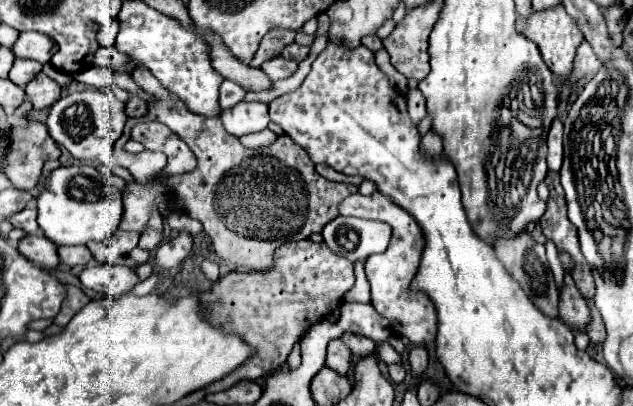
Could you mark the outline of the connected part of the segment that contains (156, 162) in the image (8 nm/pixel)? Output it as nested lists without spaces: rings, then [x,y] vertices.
[[[136,117],[128,119],[126,127],[124,127],[124,133],[122,137],[118,139],[116,147],[114,147],[114,157],[116,157],[116,165],[120,167],[126,167],[138,181],[146,181],[150,177],[154,177],[156,173],[160,173],[166,165],[166,159],[164,155],[158,155],[158,153],[150,153],[150,151],[144,151],[144,153],[138,153],[138,155],[130,155],[124,151],[124,143],[130,139],[130,129],[138,123]]]

